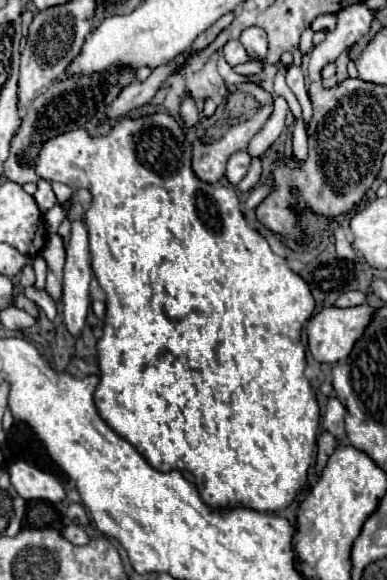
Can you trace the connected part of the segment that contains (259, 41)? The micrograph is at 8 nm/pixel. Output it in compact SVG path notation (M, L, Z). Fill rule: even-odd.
M246 28L240 36L240 42L250 52L252 58L266 58L266 36L262 28Z

